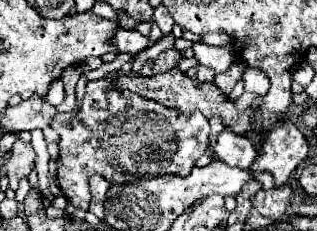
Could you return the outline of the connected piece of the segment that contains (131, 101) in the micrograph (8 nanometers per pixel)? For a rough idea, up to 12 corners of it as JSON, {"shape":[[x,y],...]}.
{"shape":[[87,83],[79,119],[53,123],[59,187],[185,177],[209,121]]}

